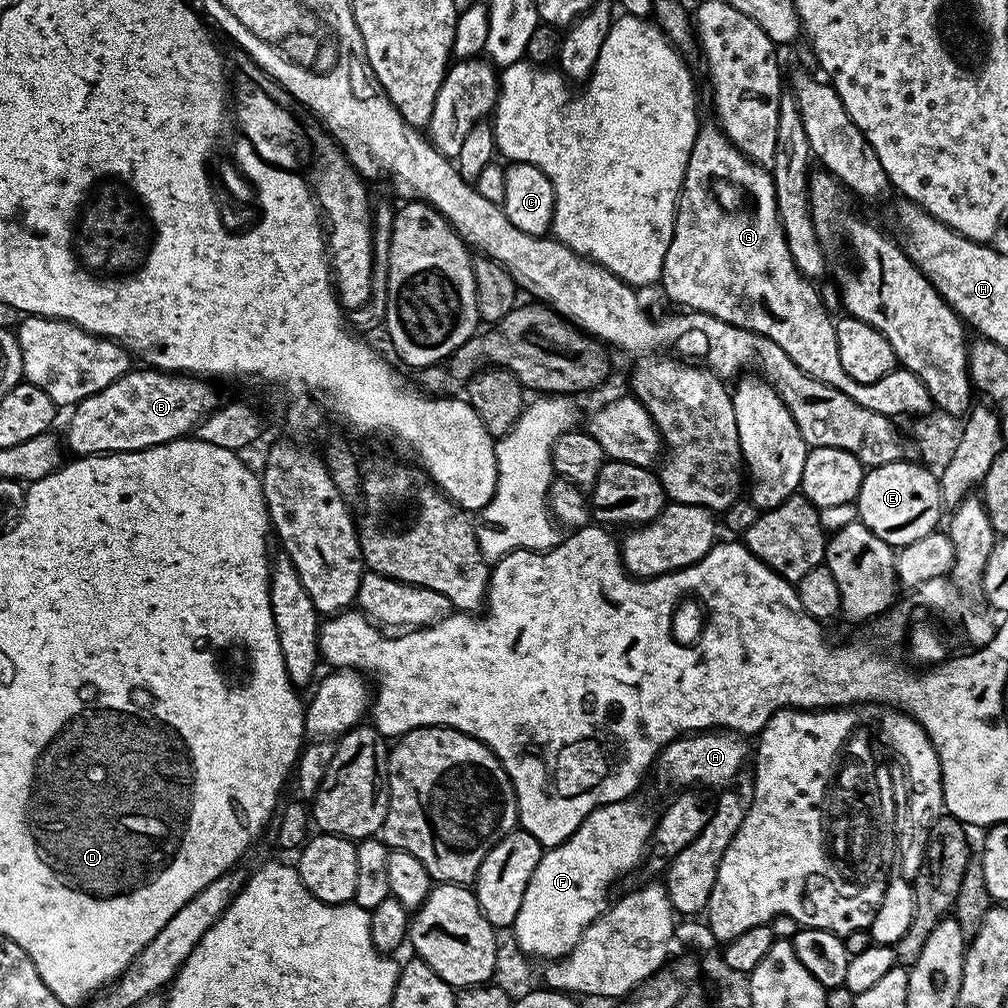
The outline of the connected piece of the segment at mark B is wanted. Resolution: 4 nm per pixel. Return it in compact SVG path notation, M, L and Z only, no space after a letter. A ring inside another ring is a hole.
M145 367L143 371L144 372L136 372L136 370L129 370L122 378L110 382L110 386L106 386L106 390L98 390L98 394L90 394L90 398L86 398L81 404L77 404L71 409L72 417L68 420L68 440L66 436L67 451L69 448L72 454L76 456L99 456L106 452L133 452L134 450L142 450L150 446L165 444L171 440L187 437L189 433L195 429L196 425L201 424L201 422L218 406L215 390L208 385L209 381L207 379L201 378L199 375L181 374L179 372L162 372L158 368L150 367Z

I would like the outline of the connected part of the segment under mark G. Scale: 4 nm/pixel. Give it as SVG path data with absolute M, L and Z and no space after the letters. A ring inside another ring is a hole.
M701 123L696 129L696 141L690 150L690 158L686 166L686 174L684 175L684 186L680 189L680 202L676 210L676 225L670 235L670 250L666 250L666 258L664 259L664 271L662 273L662 285L664 284L664 292L673 300L674 303L680 304L681 309L691 310L694 312L705 312L714 318L718 318L722 322L730 322L739 328L749 328L751 332L759 332L761 336L770 338L774 342L778 342L778 346L782 346L782 350L786 350L786 354L790 354L790 358L794 361L803 372L810 374L810 378L818 378L818 382L822 382L826 386L834 386L834 390L842 390L842 394L846 394L850 398L854 398L854 402L858 402L858 406L866 406L866 410L874 410L874 414L882 414L889 418L897 418L896 416L920 416L924 418L933 411L934 405L932 396L926 390L926 386L922 382L922 378L918 378L918 374L914 374L908 368L897 366L890 370L890 374L882 374L882 378L878 378L878 382L854 382L854 378L850 378L850 374L846 374L846 370L842 370L842 358L838 358L838 338L836 337L833 317L828 317L829 309L826 307L821 293L816 292L817 285L808 277L801 274L798 266L794 262L794 258L790 254L790 246L786 242L786 234L780 225L780 215L778 214L778 206L776 205L776 195L774 194L774 182L772 181L772 173L767 167L755 164L748 156L743 156L730 142L730 138L720 129L719 123L712 124Z

